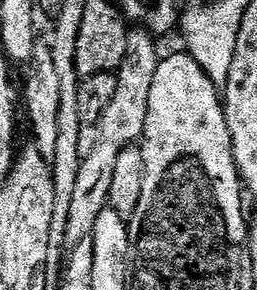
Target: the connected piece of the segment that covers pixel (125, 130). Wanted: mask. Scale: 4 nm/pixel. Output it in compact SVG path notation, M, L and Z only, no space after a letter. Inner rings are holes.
M129 31L126 56L116 72L118 90L114 90L114 102L110 102L110 106L106 106L106 114L102 114L100 137L87 149L80 161L78 183L74 186L74 202L70 202L70 218L64 235L69 245L91 237L94 222L98 222L98 214L109 207L110 181L114 179L114 162L118 162L118 154L133 147L144 135L146 114L150 106L150 86L154 86L154 74L158 74L162 59L162 52L156 49L155 43L157 41L150 32Z

